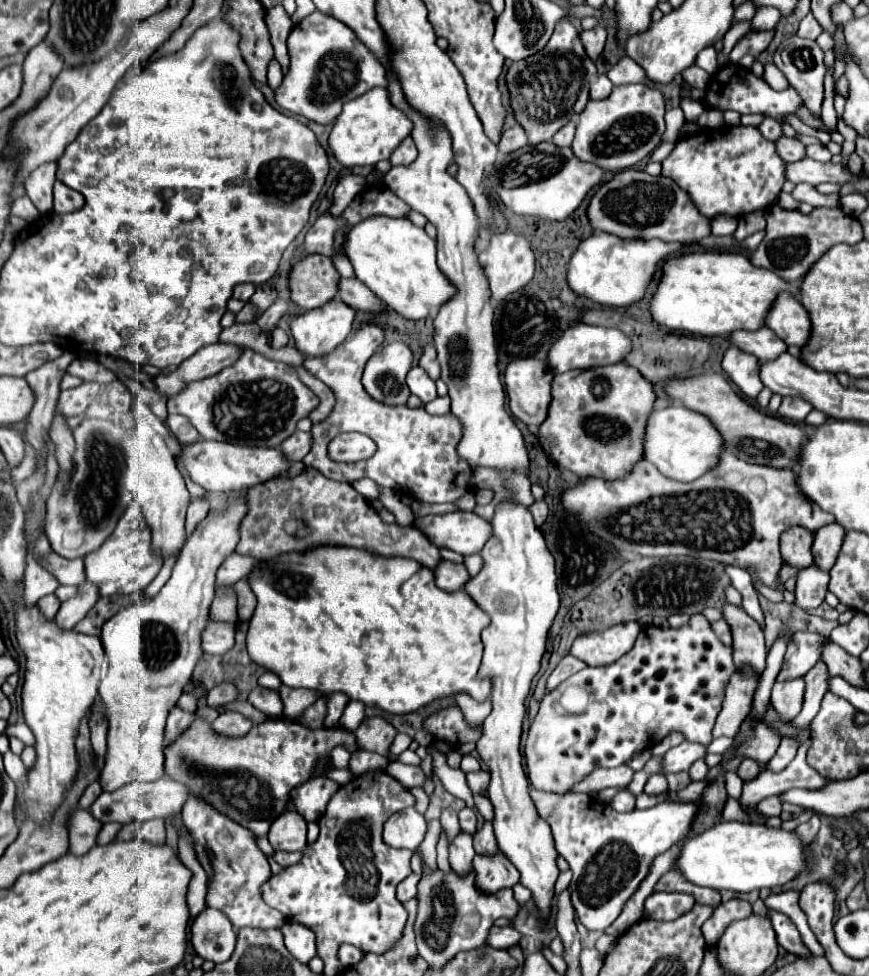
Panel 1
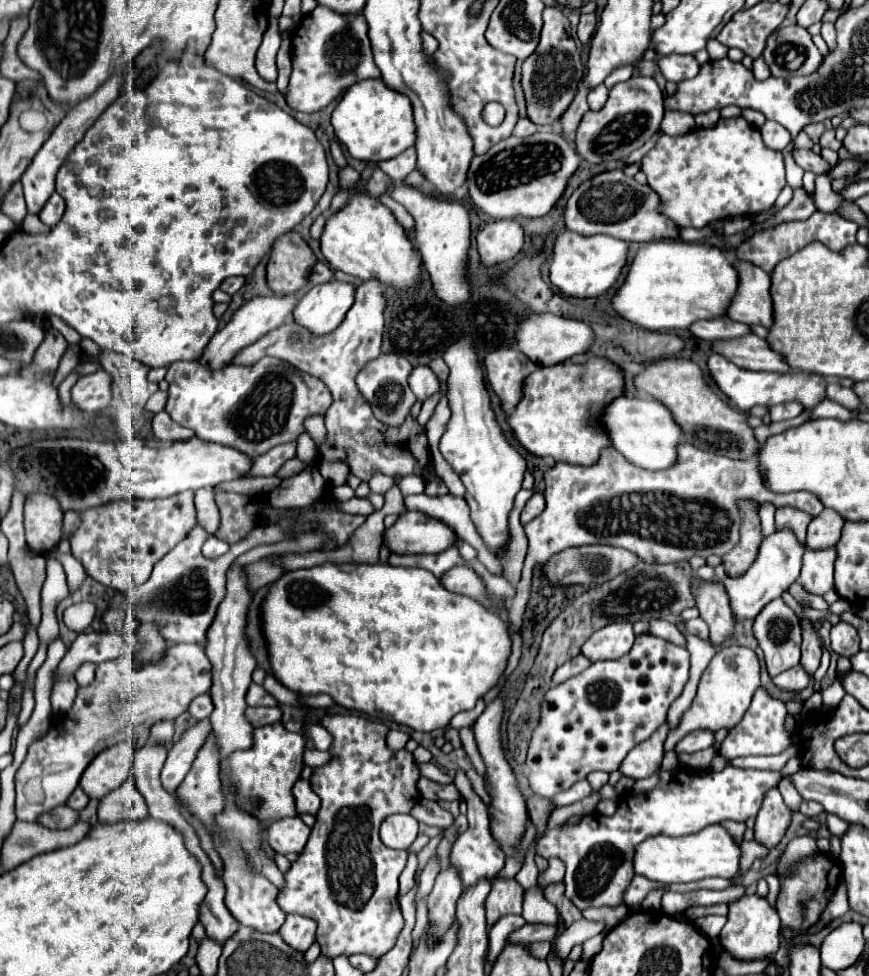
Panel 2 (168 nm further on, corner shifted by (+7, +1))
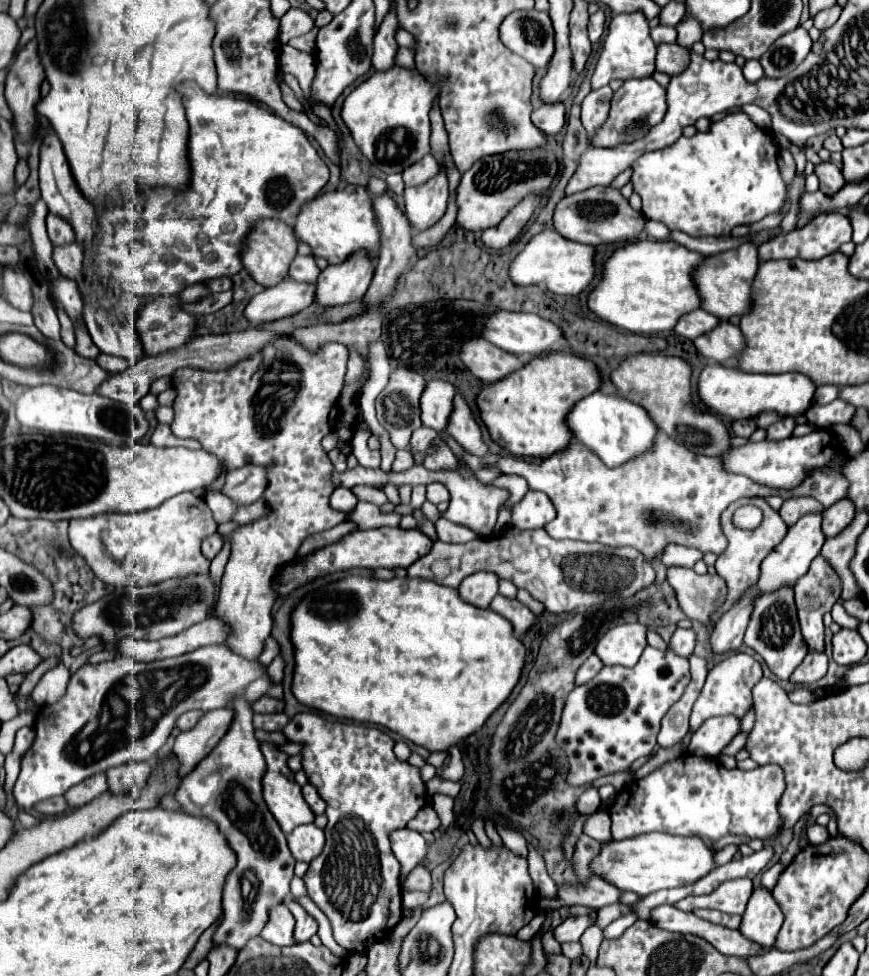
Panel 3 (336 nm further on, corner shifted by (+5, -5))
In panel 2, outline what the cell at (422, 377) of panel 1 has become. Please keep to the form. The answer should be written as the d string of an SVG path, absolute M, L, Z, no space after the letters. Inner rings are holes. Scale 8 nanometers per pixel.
M417 366L411 372L409 382L411 382L411 390L419 402L425 402L427 398L431 398L433 394L439 392L439 380L437 380L435 372L429 370L429 366Z

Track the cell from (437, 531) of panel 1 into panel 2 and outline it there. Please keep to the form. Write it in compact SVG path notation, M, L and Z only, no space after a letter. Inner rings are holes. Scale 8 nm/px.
M405 512L391 528L383 530L383 546L389 548L391 554L437 554L451 546L451 542L455 540L457 538L451 528L421 512Z

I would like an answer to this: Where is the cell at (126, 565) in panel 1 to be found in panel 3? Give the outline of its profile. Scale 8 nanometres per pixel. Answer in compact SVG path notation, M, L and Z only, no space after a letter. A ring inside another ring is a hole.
M183 492L173 496L173 500L167 500L165 504L135 512L135 514L101 514L93 518L77 518L69 522L69 542L75 548L79 556L85 558L87 566L93 570L93 574L103 580L109 586L147 586L157 584L167 578L175 576L187 576L187 574L201 574L209 572L209 560L201 554L201 542L203 538L217 532L217 522L213 520L213 514L209 512L203 498L195 496L193 492Z

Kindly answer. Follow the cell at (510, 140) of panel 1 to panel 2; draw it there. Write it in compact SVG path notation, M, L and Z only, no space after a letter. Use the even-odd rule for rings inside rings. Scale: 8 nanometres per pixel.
M521 118L513 130L513 136L531 136L539 130L539 126L535 126L529 118Z

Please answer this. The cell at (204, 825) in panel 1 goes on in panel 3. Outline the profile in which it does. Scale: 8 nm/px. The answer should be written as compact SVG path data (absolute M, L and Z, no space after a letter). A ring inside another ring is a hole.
M275 904L269 910L269 920L265 922L265 930L261 930L261 938L275 946L291 946L295 944L293 926L295 926L295 918L287 910L287 906Z

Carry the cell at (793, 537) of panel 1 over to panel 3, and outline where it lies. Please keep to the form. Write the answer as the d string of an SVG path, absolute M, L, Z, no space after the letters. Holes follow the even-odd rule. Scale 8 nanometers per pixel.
M789 498L783 502L783 506L779 510L779 514L787 526L793 526L801 516L813 514L813 512L817 512L817 514L823 512L823 506L817 504L817 500L813 500L813 498Z

